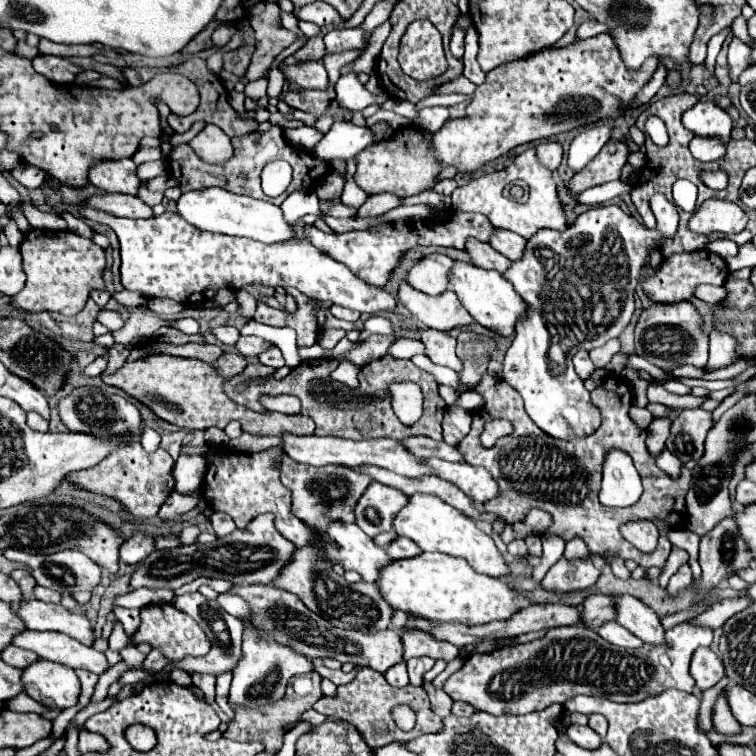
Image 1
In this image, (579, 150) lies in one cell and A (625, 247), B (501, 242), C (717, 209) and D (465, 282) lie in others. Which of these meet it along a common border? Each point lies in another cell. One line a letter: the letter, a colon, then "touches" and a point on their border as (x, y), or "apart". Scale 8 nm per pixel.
A: apart
B: apart
C: apart
D: apart

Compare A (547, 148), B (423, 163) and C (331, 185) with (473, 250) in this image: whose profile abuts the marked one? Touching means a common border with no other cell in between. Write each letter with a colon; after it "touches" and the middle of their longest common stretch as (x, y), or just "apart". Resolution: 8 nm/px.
A: apart
B: apart
C: apart

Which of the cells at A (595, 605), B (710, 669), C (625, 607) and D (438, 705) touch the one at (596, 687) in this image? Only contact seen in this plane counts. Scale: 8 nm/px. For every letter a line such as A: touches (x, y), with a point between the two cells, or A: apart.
A: touches (588, 627)
B: touches (690, 662)
C: touches (657, 645)
D: touches (447, 694)

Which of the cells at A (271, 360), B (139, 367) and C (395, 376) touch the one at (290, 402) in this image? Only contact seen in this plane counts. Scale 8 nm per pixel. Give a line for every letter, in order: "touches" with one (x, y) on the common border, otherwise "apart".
A: apart
B: touches (280, 412)
C: touches (278, 394)

